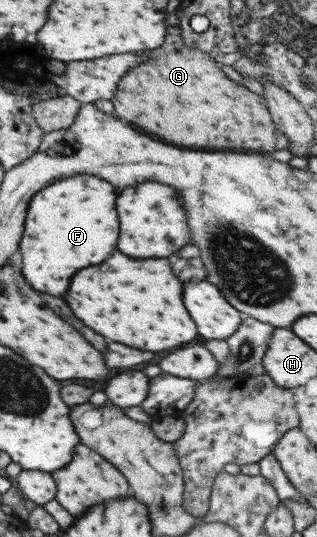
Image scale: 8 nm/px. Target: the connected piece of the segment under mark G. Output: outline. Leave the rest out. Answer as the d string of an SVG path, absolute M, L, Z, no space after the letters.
M167 26L165 44L143 56L149 62L131 68L113 96L114 116L120 120L135 122L177 146L199 144L199 148L241 148L262 154L290 148L289 139L272 121L264 95L229 80L209 54L187 48L179 26Z

